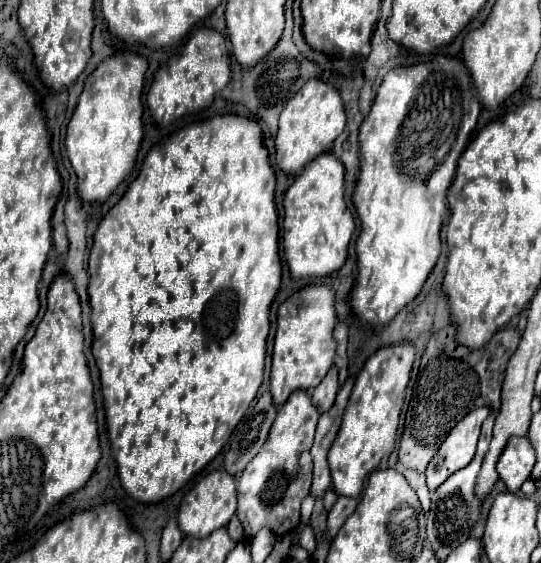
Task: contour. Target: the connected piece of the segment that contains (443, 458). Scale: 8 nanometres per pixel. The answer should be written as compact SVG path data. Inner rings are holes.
M489 408L471 410L447 436L441 444L439 452L427 466L427 486L429 490L437 490L453 472L465 468L477 450L477 440L481 432L483 420L489 416Z

